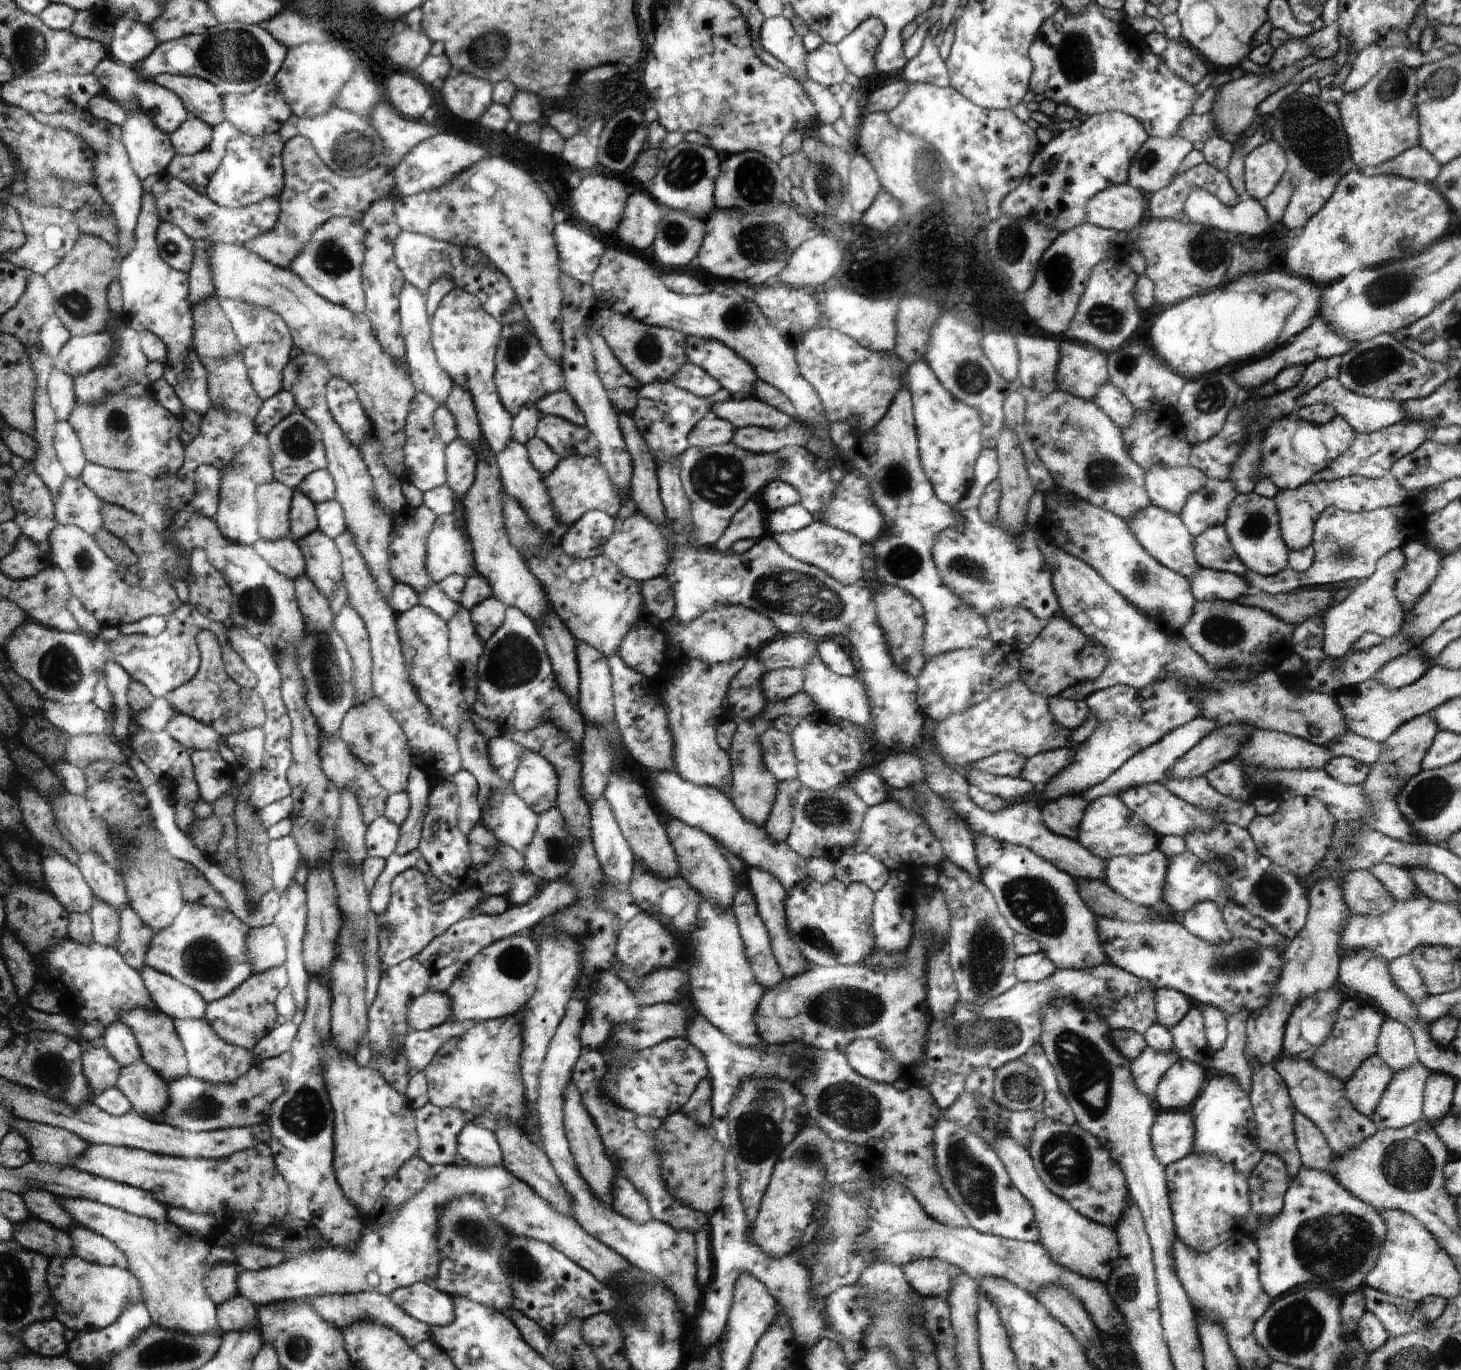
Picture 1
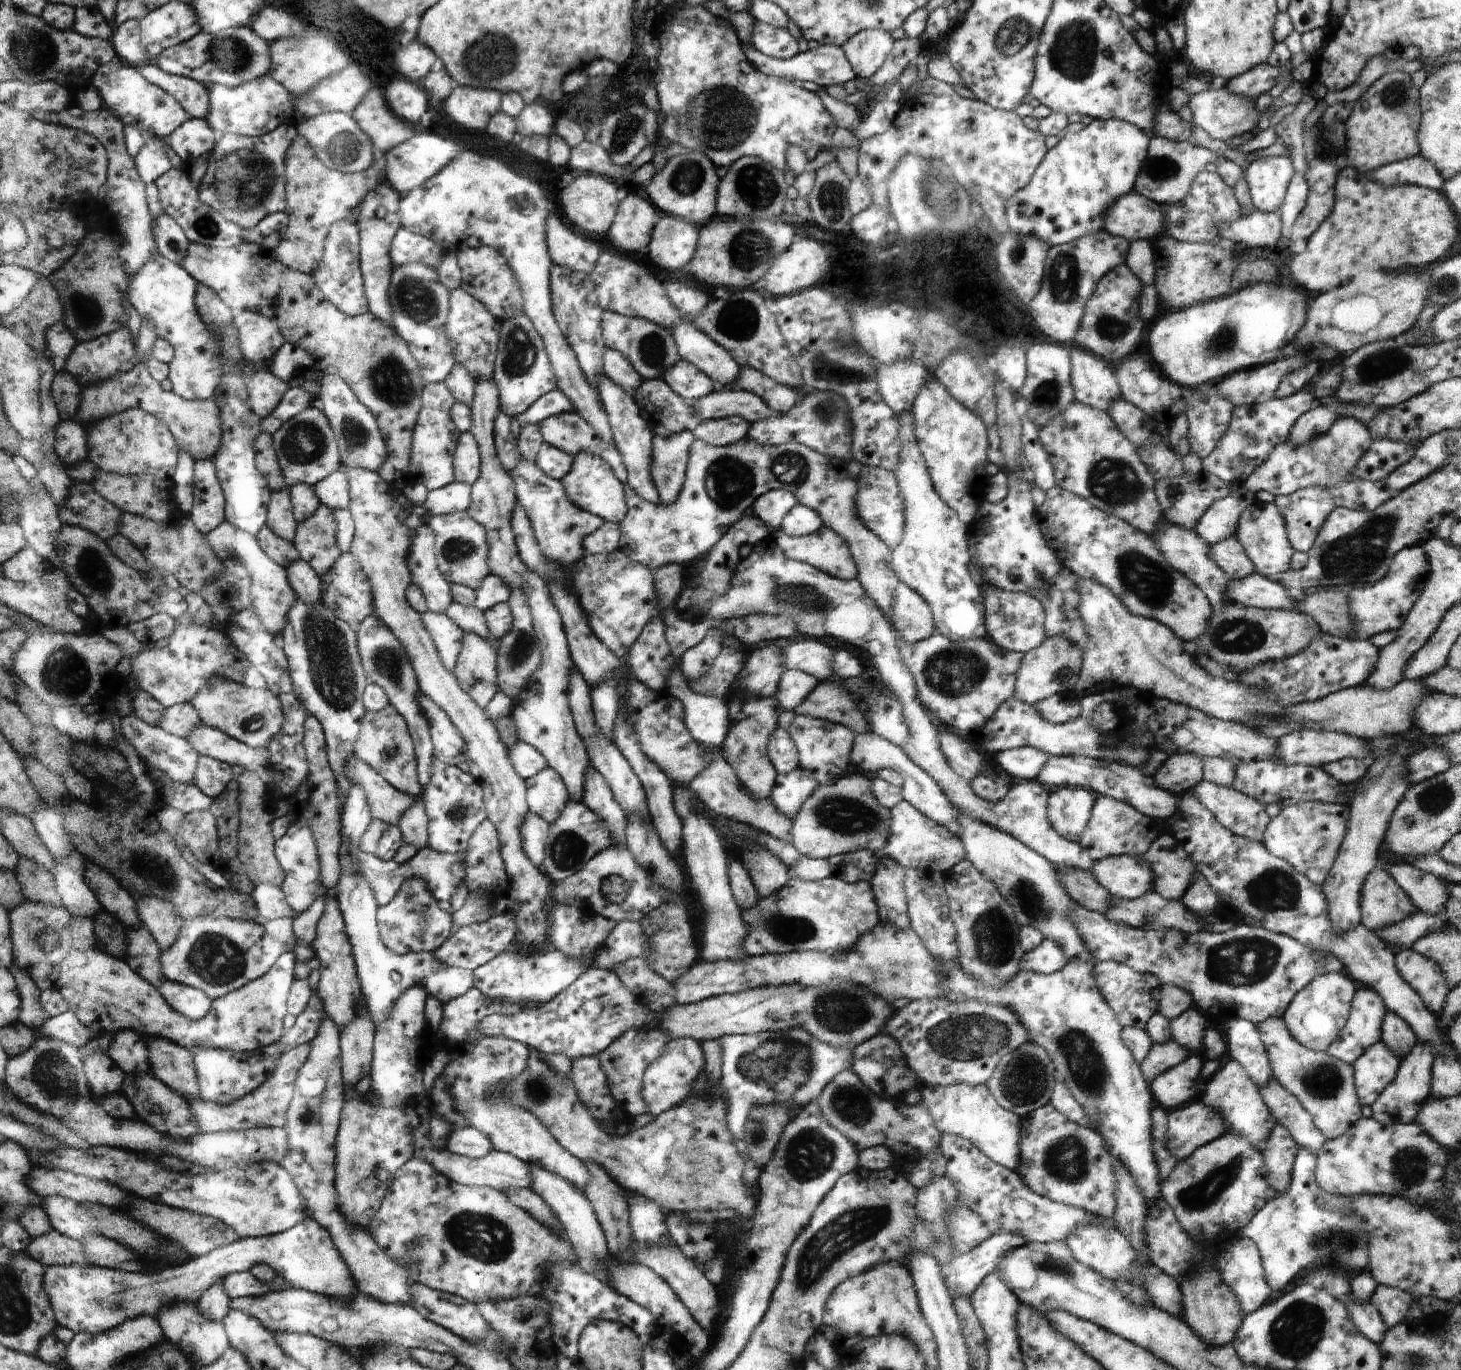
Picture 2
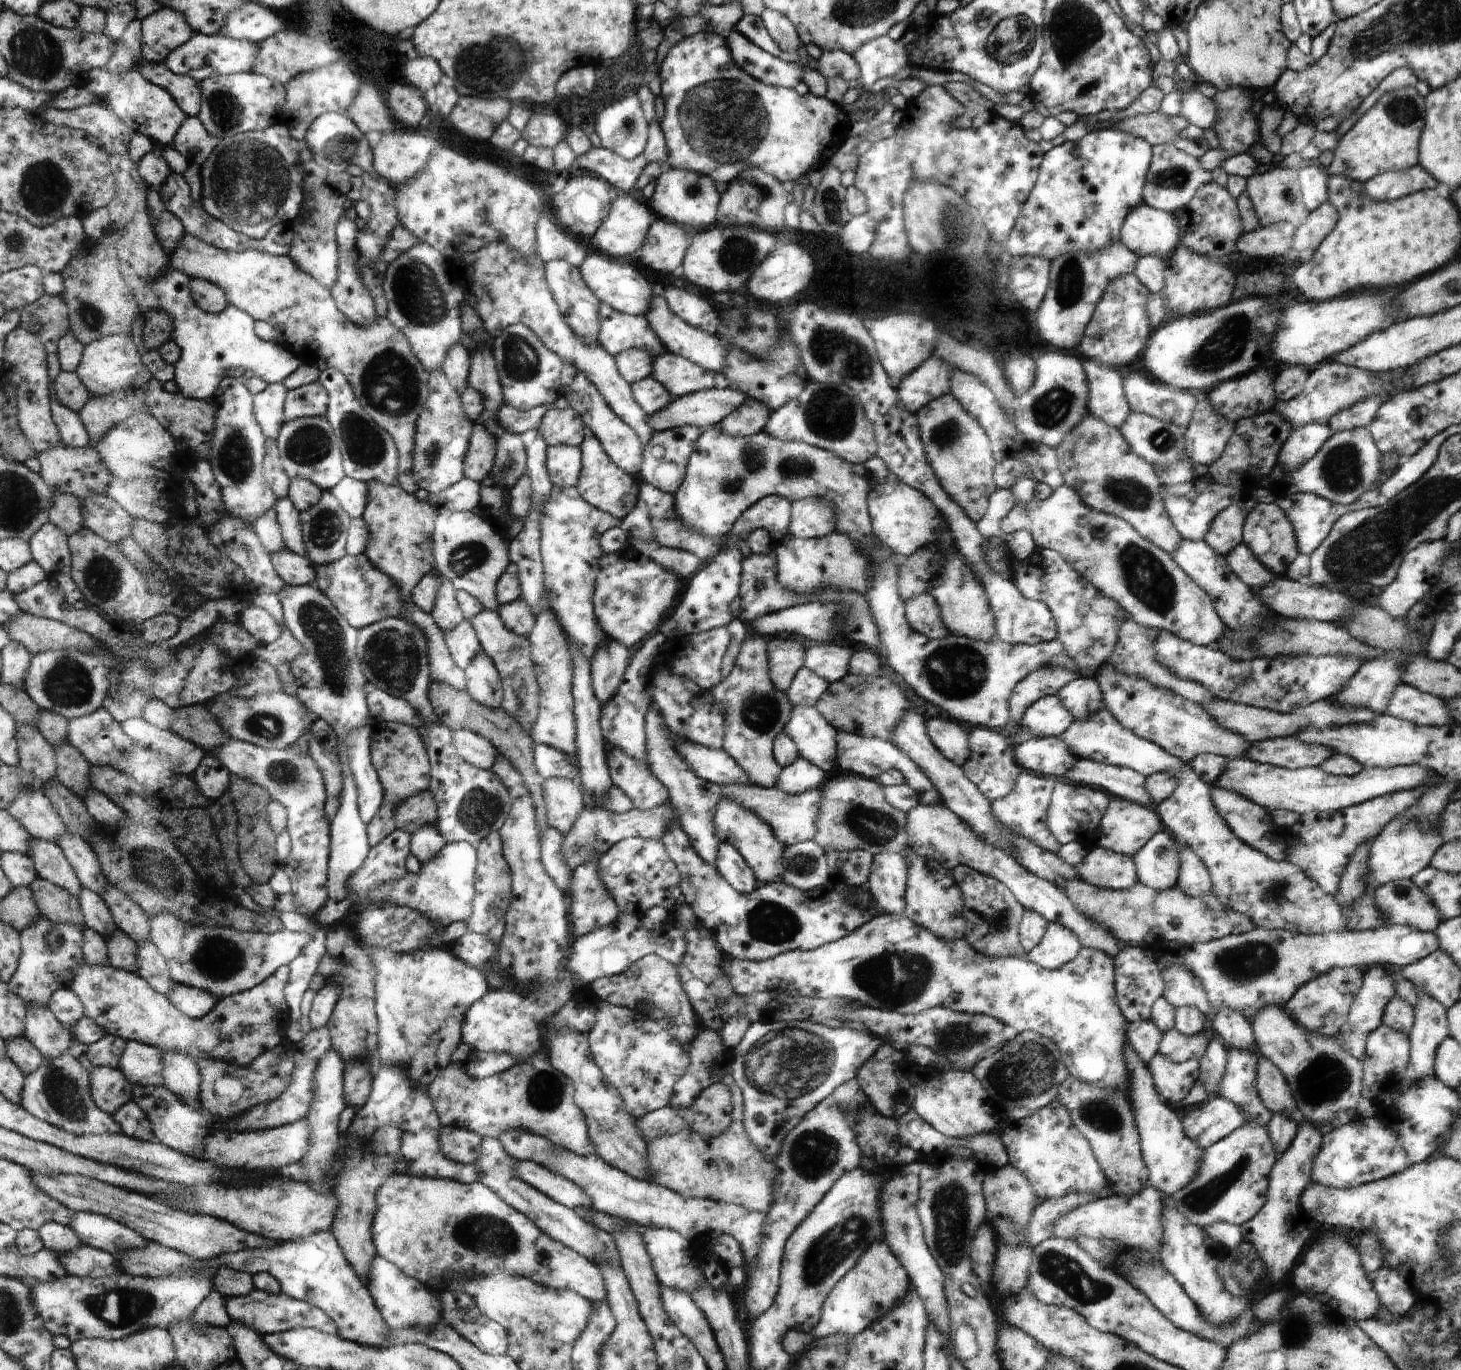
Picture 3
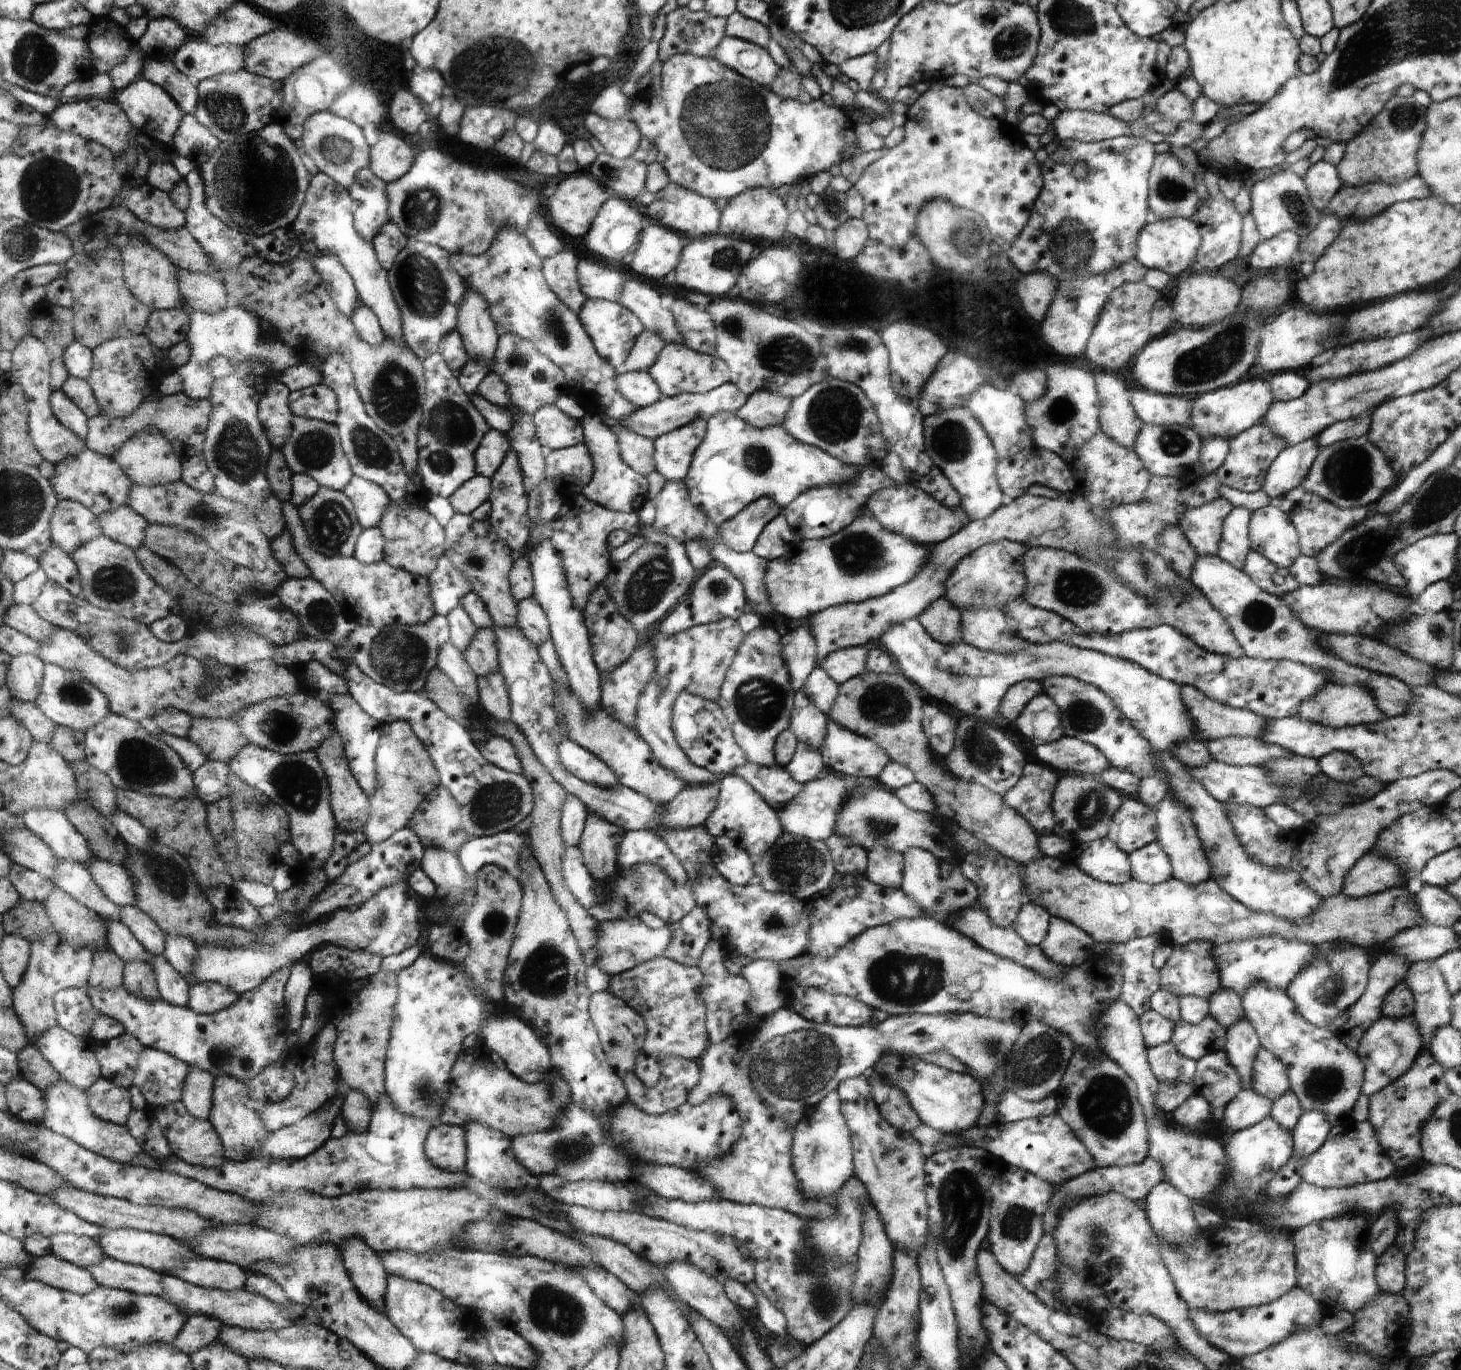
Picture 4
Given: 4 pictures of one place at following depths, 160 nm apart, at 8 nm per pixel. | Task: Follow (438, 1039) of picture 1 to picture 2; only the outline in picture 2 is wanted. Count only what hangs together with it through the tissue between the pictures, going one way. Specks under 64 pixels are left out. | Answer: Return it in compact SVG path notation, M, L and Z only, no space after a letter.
M592 968L574 980L548 1003L524 1008L516 1016L486 1016L478 1024L480 1034L507 1037L525 1043L542 1054L564 1054L568 1058L594 1057L604 1052L616 1038L630 1028L653 1025L656 1015L640 1004L612 970Z

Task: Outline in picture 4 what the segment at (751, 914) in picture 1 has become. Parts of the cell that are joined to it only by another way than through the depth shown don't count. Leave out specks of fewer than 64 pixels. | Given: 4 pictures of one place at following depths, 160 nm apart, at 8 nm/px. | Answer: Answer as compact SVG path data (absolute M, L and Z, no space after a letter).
M721 834L710 849L710 856L715 869L728 881L735 885L746 886L754 876L755 864L744 849L738 848L732 840Z

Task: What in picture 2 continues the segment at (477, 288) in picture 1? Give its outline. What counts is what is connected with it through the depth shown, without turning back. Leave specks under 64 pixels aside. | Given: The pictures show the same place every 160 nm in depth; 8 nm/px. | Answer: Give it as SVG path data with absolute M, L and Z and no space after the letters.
M406 228L398 230L398 238L394 238L394 266L404 266L422 260L424 264L436 268L440 260L444 260L442 254L445 253L446 251L432 240L412 234Z

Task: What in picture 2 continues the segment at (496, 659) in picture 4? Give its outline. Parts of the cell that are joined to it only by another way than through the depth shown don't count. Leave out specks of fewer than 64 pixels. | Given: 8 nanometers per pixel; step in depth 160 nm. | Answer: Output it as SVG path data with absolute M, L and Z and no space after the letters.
M426 610L422 612L421 620L446 670L452 671L452 668L457 667L458 658L464 649L465 632L448 615L440 612Z

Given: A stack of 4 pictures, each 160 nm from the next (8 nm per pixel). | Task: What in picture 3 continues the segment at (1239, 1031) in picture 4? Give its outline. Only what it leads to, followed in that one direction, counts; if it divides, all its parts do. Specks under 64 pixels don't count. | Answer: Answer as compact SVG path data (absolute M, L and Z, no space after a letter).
M1227 1047L1227 1063L1218 1096L1245 1110L1248 1120L1267 1126L1273 1114L1264 1106L1256 1088L1259 1056L1246 1047Z

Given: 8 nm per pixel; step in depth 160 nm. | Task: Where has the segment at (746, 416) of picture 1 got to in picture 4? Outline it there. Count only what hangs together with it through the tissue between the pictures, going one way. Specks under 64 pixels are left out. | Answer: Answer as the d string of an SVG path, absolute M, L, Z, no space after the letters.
M728 382L703 395L698 393L682 393L673 397L664 396L653 405L635 408L632 414L624 417L621 422L634 434L656 440L658 437L662 437L669 432L672 433L673 430L680 429L681 426L688 425L689 422L697 420L697 418L703 418L707 421L716 413L736 413L748 400L747 394L744 394L734 383Z

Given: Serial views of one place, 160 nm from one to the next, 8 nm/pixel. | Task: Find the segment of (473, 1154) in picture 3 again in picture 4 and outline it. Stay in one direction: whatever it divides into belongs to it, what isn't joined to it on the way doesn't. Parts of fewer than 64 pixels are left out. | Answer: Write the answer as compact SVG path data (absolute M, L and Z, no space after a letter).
M442 1124L432 1127L424 1146L426 1158L437 1169L464 1172L468 1162L468 1140L464 1127Z

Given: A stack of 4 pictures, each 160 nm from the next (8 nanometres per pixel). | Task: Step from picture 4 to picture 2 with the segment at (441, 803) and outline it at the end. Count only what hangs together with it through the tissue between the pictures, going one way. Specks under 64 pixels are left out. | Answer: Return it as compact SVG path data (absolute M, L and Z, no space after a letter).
M350 758L350 762L346 764L346 776L368 792L372 818L380 819L389 826L397 826L402 812L414 804L414 798L410 794L392 788L370 766L356 758Z

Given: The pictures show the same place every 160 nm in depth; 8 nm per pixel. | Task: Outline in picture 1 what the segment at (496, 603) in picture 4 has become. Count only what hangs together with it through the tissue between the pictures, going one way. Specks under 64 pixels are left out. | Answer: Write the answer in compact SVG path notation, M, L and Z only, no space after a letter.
M457 513L437 516L428 538L426 566L434 583L450 575L467 579L476 574L473 541Z

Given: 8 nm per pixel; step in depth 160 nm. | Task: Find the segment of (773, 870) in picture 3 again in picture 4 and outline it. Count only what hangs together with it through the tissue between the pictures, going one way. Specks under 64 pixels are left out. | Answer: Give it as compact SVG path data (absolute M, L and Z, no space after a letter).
M738 775L720 778L718 802L704 824L706 830L718 838L721 834L734 838L742 849L761 857L784 832L780 814L766 802L765 798L745 779Z

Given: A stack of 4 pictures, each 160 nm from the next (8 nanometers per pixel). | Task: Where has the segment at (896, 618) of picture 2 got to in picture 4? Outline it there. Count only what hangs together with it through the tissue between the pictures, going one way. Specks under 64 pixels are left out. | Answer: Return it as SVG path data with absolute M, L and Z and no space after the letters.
M944 596L934 601L917 619L933 639L952 646L963 641L964 638L961 634L960 612L959 608Z

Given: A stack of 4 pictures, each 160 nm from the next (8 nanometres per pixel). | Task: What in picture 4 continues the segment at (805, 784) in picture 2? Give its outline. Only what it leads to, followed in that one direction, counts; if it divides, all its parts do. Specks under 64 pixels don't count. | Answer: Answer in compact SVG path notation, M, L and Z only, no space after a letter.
M800 741L797 743L793 760L785 767L791 774L792 779L805 785L807 782L814 780L822 772L824 766L825 764L817 748Z

